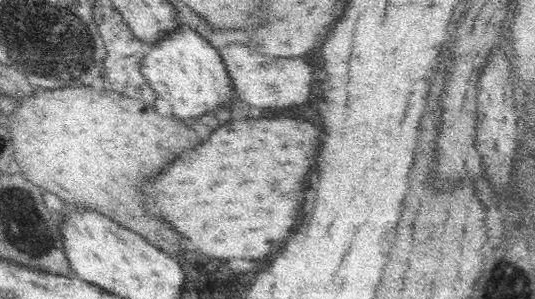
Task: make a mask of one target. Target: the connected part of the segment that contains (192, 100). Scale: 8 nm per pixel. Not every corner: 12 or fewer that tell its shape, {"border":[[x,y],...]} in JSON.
{"border":[[187,25],[140,71],[177,118],[235,98],[218,49]]}

